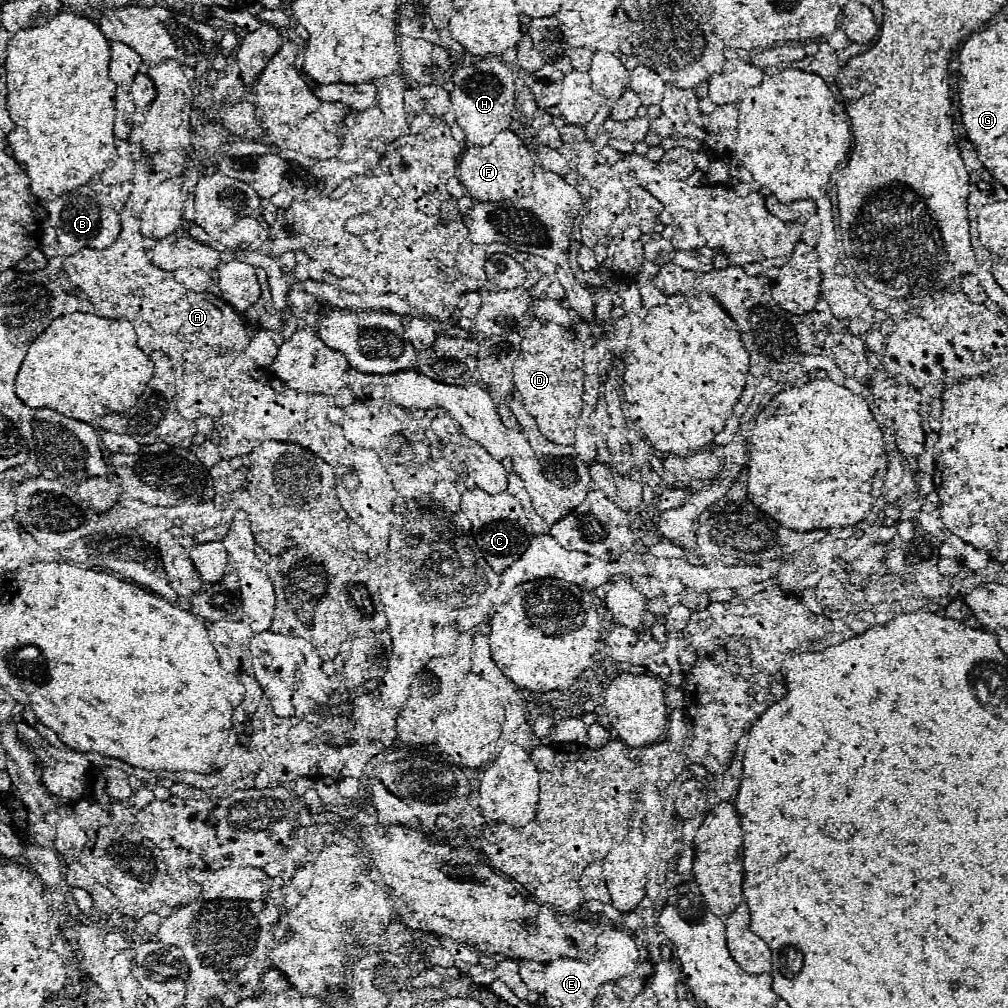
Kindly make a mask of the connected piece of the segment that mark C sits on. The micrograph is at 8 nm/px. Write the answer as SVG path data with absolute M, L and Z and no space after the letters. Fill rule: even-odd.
M466 487L462 497L460 497L460 509L462 513L470 519L470 535L474 539L476 551L486 559L486 563L500 575L504 569L526 551L530 539L532 539L532 529L528 525L528 519L518 503L518 499L506 491L502 493L486 493L480 491L478 487Z

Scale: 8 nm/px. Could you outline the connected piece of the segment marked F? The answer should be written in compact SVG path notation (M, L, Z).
M506 129L502 131L502 135L498 135L498 139L494 139L486 147L470 145L464 159L460 161L458 175L466 193L476 201L516 199L516 197L524 197L530 189L532 159L524 143L512 131Z

